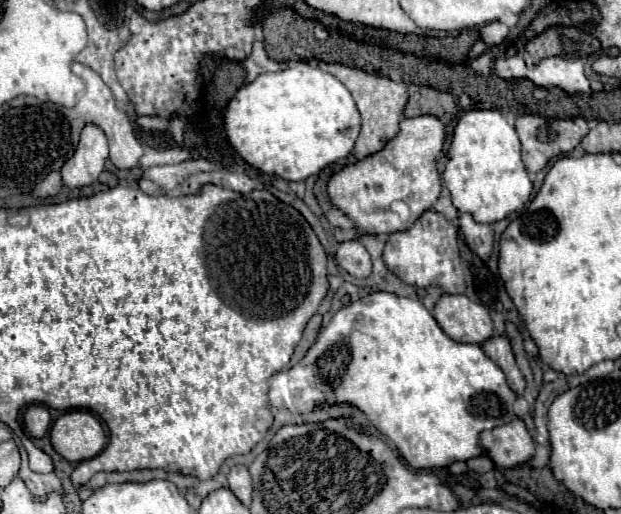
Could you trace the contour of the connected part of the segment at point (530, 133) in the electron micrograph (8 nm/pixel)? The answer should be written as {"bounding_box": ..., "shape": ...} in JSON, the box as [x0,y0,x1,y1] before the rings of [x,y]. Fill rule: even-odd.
{"bounding_box":[517,115,589,173],"shape":[[[521,115],[517,119],[517,135],[519,135],[521,145],[523,145],[521,155],[523,155],[523,163],[525,163],[527,173],[537,173],[553,157],[573,151],[587,133],[589,133],[589,127],[587,127],[587,121],[583,117],[575,117],[575,119],[545,119],[545,117],[539,117],[539,115]]]}

